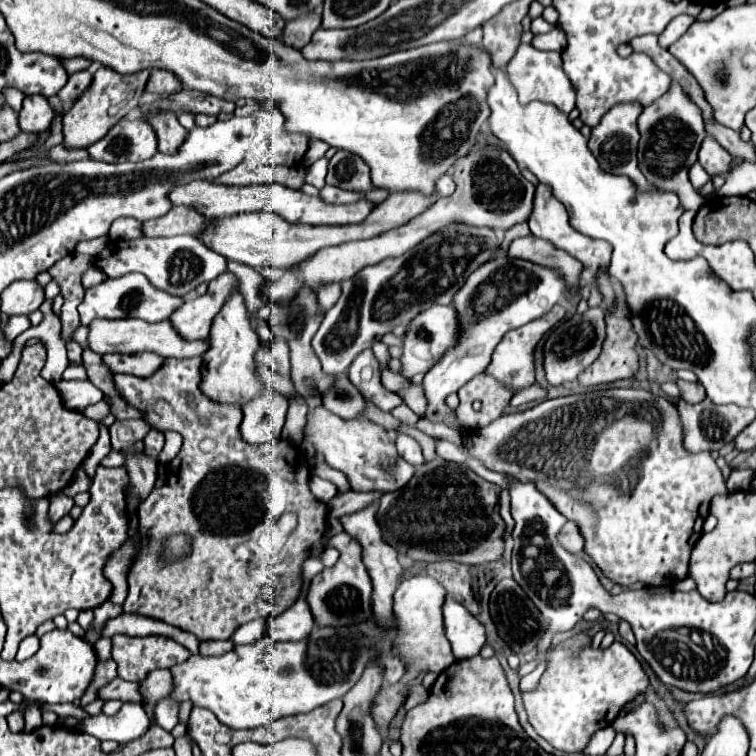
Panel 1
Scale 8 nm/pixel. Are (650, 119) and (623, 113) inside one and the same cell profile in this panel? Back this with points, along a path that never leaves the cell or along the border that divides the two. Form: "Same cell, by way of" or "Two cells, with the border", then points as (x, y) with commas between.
Two cells, with the border (643, 107), (643, 111), (638, 117), (638, 129), (640, 132), (638, 167), (645, 175), (645, 178), (660, 191)

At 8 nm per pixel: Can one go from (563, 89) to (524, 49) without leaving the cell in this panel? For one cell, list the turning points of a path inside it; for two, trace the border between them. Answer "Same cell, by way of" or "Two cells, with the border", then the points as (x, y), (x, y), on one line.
Same cell, by way of (543, 69)

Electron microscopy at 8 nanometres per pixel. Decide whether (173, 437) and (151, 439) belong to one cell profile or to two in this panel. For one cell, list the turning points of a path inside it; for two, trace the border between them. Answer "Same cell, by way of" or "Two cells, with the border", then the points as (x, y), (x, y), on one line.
Two cells, with the border (157, 459), (159, 457), (159, 454), (161, 454), (161, 452), (164, 450), (165, 445), (165, 437), (162, 431)

